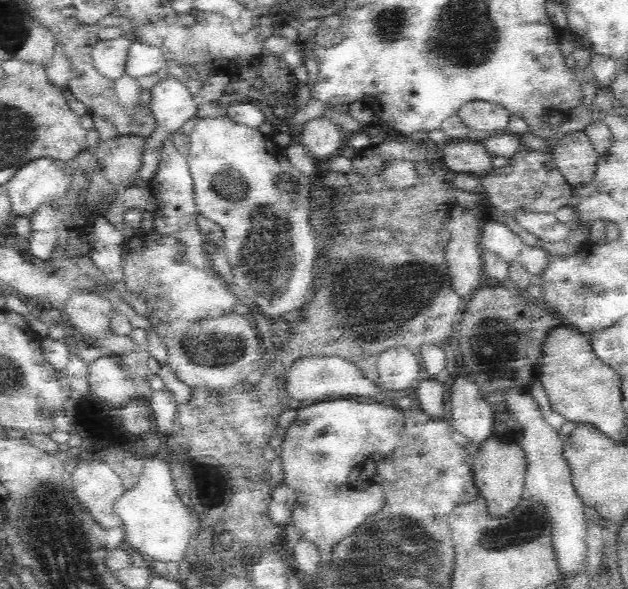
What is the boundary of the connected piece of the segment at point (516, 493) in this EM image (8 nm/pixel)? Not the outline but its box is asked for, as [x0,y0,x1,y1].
[473,434,527,518]

